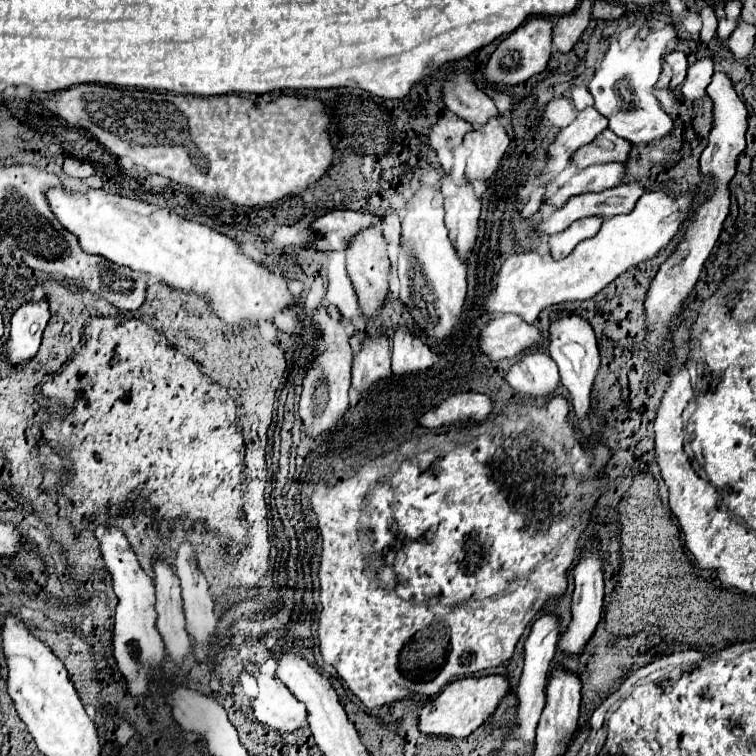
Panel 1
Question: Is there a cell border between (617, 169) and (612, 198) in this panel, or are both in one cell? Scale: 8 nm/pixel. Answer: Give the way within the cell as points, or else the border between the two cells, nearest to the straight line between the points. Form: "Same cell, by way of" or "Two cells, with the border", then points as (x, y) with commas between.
Two cells, with the border (553, 209), (563, 207), (571, 197), (585, 193), (603, 192), (622, 184)

